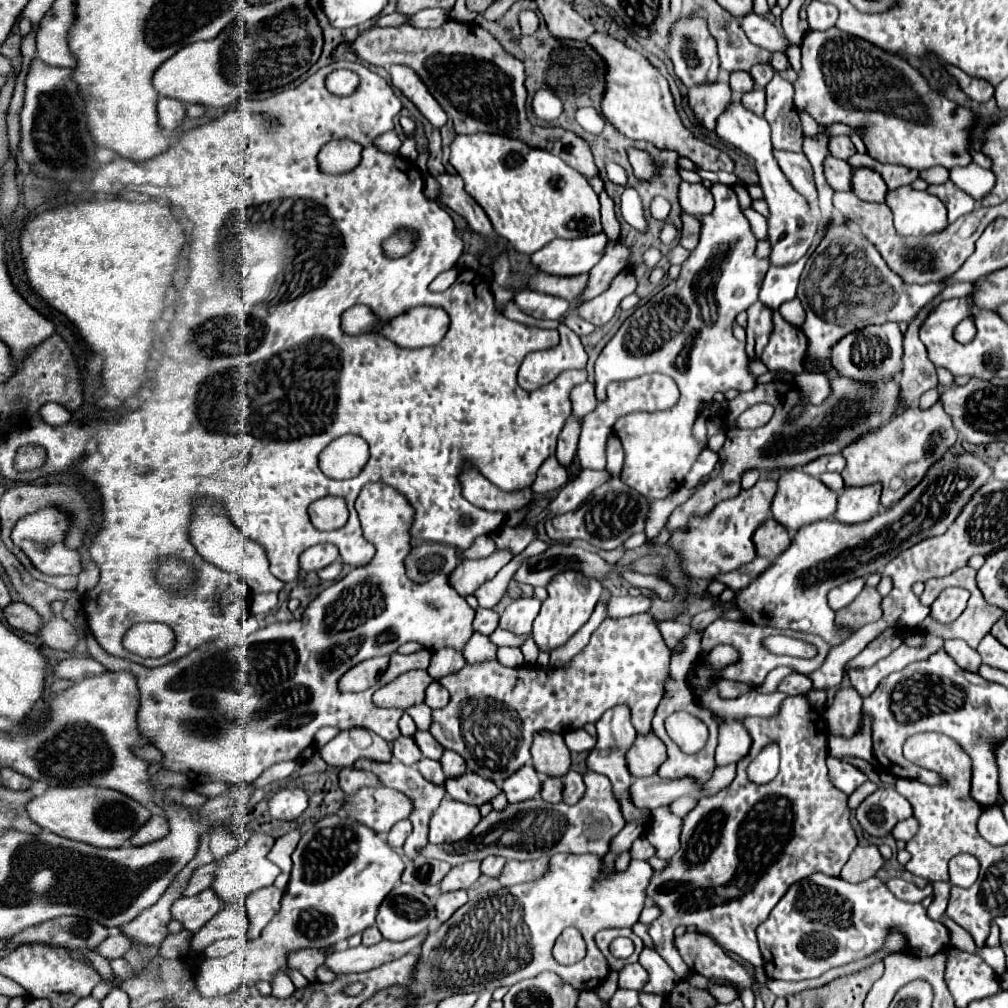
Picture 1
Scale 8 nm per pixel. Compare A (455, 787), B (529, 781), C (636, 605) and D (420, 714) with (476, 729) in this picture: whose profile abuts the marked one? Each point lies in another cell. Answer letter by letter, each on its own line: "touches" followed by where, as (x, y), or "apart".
A: touches (485, 777)
B: touches (513, 772)
C: touches (627, 616)
D: touches (431, 719)

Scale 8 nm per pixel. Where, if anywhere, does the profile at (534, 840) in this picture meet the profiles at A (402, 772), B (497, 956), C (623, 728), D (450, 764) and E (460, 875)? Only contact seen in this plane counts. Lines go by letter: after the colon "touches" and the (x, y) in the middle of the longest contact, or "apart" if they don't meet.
A: touches (420, 847)
B: touches (577, 854)
C: touches (612, 791)
D: apart
E: touches (468, 861)

